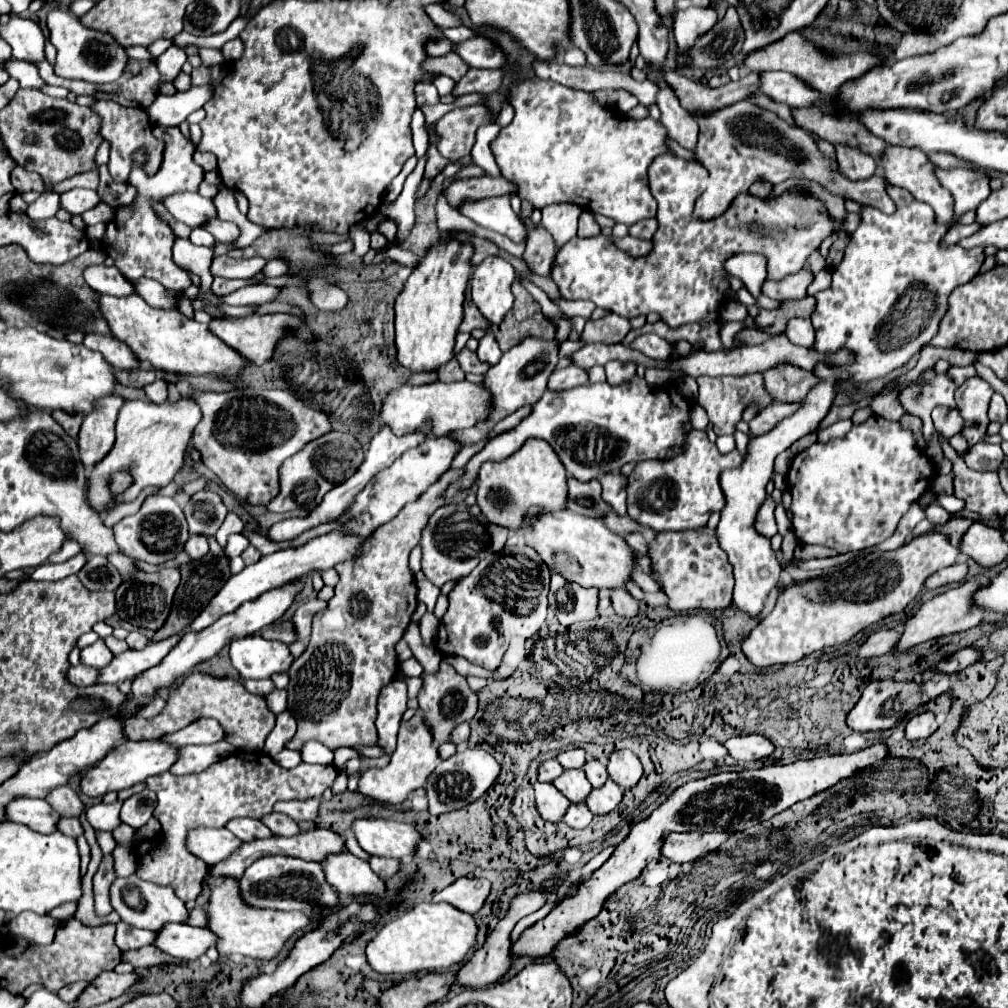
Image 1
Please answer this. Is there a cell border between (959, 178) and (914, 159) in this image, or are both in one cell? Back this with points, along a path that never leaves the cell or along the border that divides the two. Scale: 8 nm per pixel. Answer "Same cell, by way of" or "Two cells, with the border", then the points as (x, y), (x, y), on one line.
Two cells, with the border (938, 169), (936, 177), (939, 177), (940, 185), (943, 185), (944, 189), (951, 192), (957, 218)

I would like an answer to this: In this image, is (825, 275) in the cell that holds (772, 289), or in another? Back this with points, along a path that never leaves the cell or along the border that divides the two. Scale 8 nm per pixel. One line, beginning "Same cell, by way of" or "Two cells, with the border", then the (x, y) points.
Two cells, with the border (808, 295), (808, 289), (809, 286), (813, 283), (814, 274)

